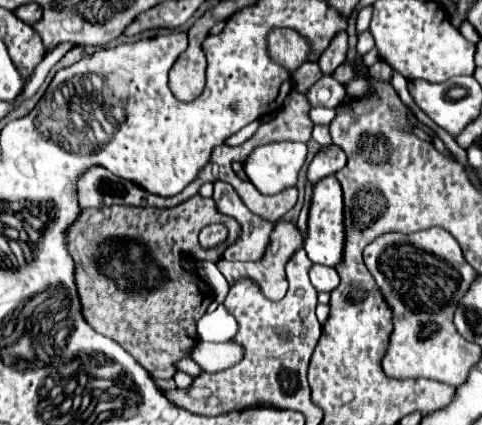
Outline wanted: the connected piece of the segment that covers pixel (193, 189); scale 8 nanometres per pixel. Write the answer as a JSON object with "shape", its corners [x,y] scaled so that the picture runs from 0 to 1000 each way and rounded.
{"shape":[[[189,391],[189,400],[176,400],[176,409],[168,409],[168,424],[160,424],[160,466],[164,466],[164,485],[168,489],[210,489],[210,485],[234,485],[234,480],[259,480],[259,485],[326,485],[326,489],[355,489],[376,480],[380,471],[390,471],[392,461],[411,456],[419,428],[405,421],[394,431],[380,452],[371,452],[367,461],[355,466],[338,466],[338,461],[322,461],[301,452],[297,442],[280,438],[268,424],[251,424],[243,414],[234,414],[226,400],[210,395],[210,391]]]}

